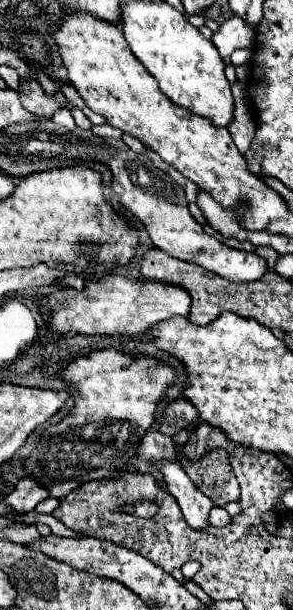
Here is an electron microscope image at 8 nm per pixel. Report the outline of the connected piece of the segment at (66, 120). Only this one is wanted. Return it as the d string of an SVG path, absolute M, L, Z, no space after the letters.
M59 109L59 111L51 117L51 121L57 123L57 125L63 125L63 127L67 127L67 129L75 129L75 127L77 127L75 121L73 121L73 115L71 115L67 109Z

